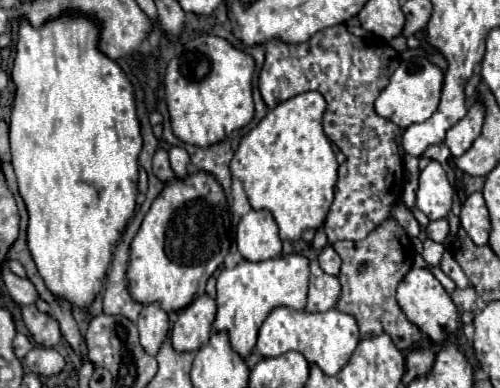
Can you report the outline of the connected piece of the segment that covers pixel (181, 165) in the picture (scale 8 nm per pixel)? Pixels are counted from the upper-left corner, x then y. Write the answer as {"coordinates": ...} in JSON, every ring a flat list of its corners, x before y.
{"coordinates":[[173,146,173,148,169,150,169,160,171,160,171,168,173,168,173,172,175,172,177,178,187,178,187,176,189,176,187,166,189,166,191,158,189,158,189,154,187,154,183,148]]}

